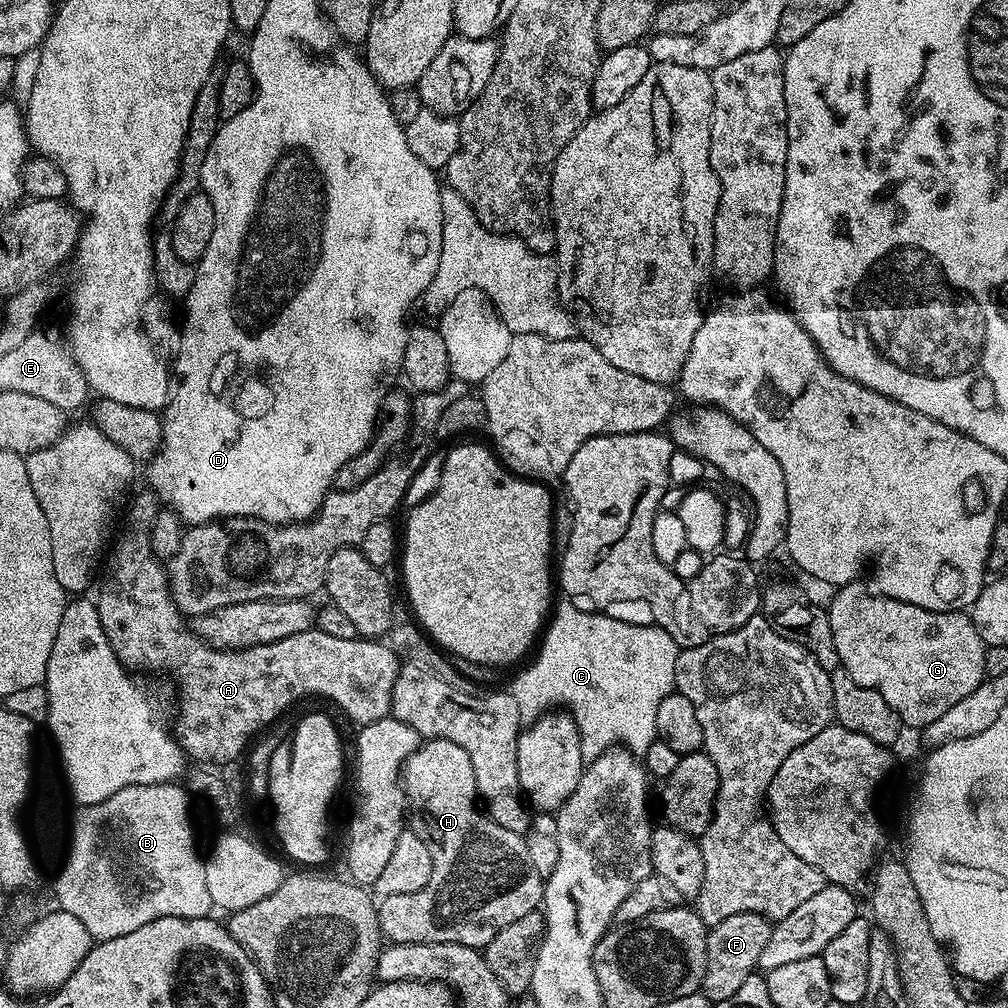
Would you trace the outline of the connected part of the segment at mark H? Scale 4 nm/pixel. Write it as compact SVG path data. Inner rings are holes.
M424 740L405 762L402 779L411 831L418 833L426 846L430 846L434 870L430 870L430 882L426 882L422 890L414 894L386 896L379 901L380 931L394 944L458 942L483 950L502 926L510 926L510 922L518 922L518 918L541 907L545 877L540 876L534 862L530 862L528 841L521 833L498 826L498 822L482 811L470 754L466 754L458 742Z

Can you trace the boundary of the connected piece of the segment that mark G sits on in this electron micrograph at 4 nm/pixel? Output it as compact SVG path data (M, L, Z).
M860 582L841 584L833 592L836 593L833 594L832 601L826 604L826 611L830 622L830 634L834 634L834 650L838 650L840 667L848 671L850 678L854 678L854 682L858 682L858 686L866 686L870 690L878 690L878 694L882 694L882 698L886 698L886 702L890 702L890 706L898 714L901 725L908 727L909 724L910 727L917 728L917 730L927 728L930 722L934 722L934 718L942 718L942 714L946 714L946 710L950 710L950 706L955 706L958 702L962 702L962 698L966 698L966 694L974 694L974 690L978 690L980 683L986 679L984 671L984 650L986 645L971 615L964 612L922 610L922 606L910 606L910 602L902 602L889 596L881 596L875 591L872 591L873 593L867 592L860 585Z

